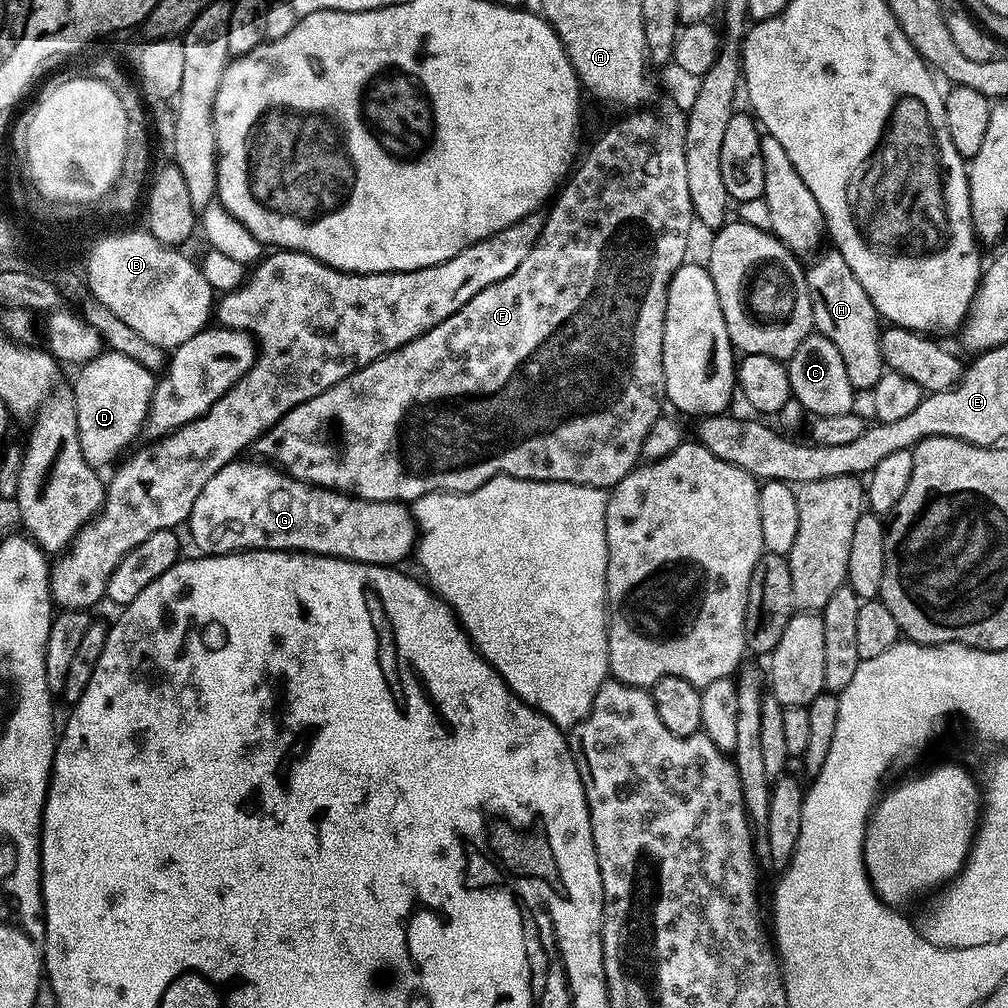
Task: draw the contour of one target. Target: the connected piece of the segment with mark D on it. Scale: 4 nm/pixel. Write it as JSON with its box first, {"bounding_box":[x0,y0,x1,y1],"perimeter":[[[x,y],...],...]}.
{"bounding_box":[74,350,157,469],"perimeter":[[[105,350],[90,362],[79,365],[74,383],[74,395],[76,397],[76,413],[78,414],[78,442],[82,446],[82,458],[92,468],[103,469],[103,464],[108,464],[123,448],[128,447],[144,430],[144,423],[150,410],[152,395],[156,389],[157,377],[142,362],[136,362],[134,358],[128,358],[126,354],[118,354],[111,350]]]}

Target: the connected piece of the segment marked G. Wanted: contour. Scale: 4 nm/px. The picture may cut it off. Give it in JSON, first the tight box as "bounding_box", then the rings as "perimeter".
{"bounding_box":[186,458,418,566],"perimeter":[[[237,458],[230,461],[206,486],[202,486],[202,494],[198,494],[198,499],[194,501],[194,510],[190,510],[186,521],[186,529],[192,535],[192,540],[196,543],[196,552],[207,554],[209,556],[225,556],[228,552],[242,552],[253,548],[269,548],[270,550],[282,550],[283,552],[313,552],[319,556],[337,556],[343,560],[353,560],[363,564],[386,564],[389,566],[399,565],[399,560],[404,560],[407,556],[413,555],[414,549],[418,543],[418,529],[416,520],[412,516],[411,507],[407,503],[399,500],[364,500],[360,496],[350,496],[346,492],[336,492],[333,488],[318,488],[314,484],[307,484],[301,480],[295,480],[275,464],[261,462],[259,459],[244,460],[246,458]]]}

